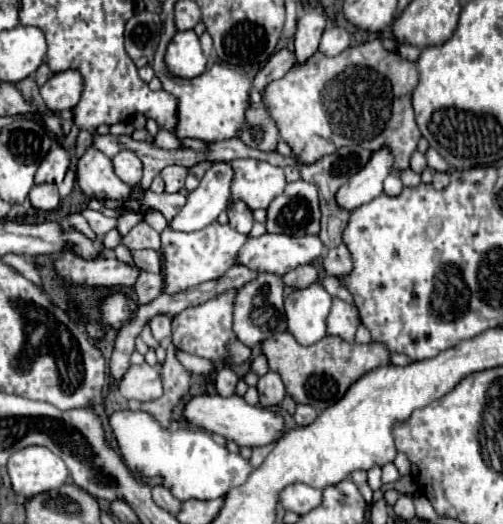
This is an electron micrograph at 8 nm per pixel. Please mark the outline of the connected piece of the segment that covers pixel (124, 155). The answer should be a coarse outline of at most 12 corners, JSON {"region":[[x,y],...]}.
{"region":[[123,150],[113,156],[115,174],[131,186],[141,182],[141,160]]}

